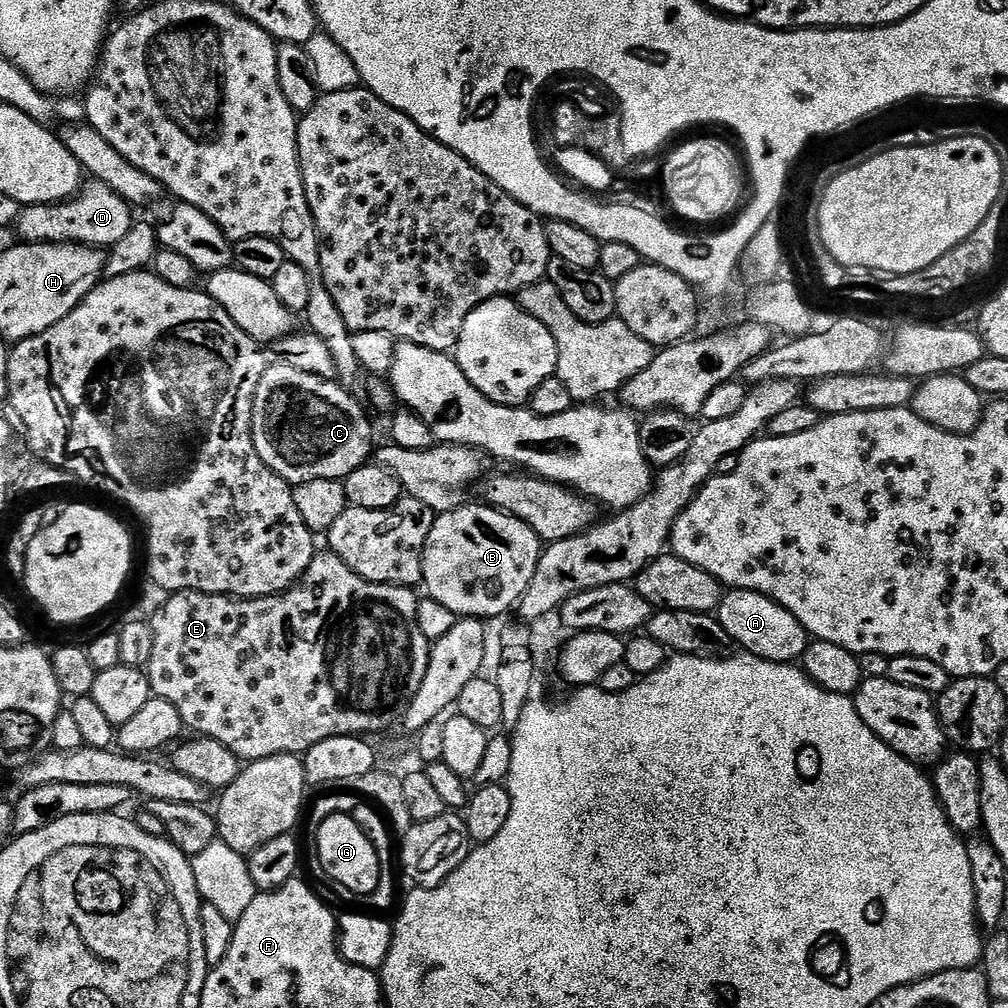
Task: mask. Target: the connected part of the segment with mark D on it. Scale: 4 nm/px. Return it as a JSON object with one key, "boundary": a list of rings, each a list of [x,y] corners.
{"boundary":[[[89,179],[81,183],[80,191],[69,200],[62,200],[59,204],[29,204],[21,207],[14,232],[26,244],[86,244],[107,250],[132,229],[132,212],[133,205],[114,194],[110,186]]]}

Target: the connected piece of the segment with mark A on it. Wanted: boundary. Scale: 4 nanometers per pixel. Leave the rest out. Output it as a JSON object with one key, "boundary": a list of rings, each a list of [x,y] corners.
{"boundary":[[[733,588],[725,591],[720,598],[718,619],[729,641],[740,647],[737,649],[770,662],[792,664],[799,661],[810,643],[808,631],[801,626],[798,618],[794,618],[794,614],[790,614],[790,610],[775,604],[768,596],[750,590]]]}

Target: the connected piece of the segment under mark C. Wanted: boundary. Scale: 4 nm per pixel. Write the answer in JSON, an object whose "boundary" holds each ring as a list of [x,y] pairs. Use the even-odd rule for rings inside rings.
{"boundary":[[[268,364],[262,374],[262,378],[258,382],[256,393],[252,399],[252,445],[254,450],[258,450],[258,458],[262,458],[262,462],[271,472],[277,472],[281,478],[293,486],[305,484],[306,482],[314,482],[315,480],[344,481],[351,472],[358,470],[369,461],[370,455],[374,450],[374,443],[372,444],[372,424],[368,421],[363,410],[360,409],[359,402],[348,391],[347,387],[341,386],[335,379],[306,374],[302,370],[294,370],[294,366]]]}

